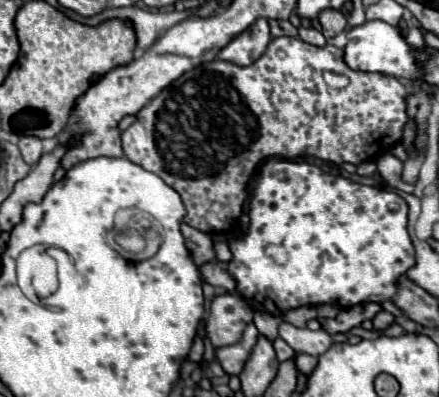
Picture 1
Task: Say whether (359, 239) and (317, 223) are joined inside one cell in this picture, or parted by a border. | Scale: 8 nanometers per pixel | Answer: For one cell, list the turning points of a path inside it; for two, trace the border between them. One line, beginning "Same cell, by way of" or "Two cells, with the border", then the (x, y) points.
Same cell, by way of (341, 240), (327, 238)

